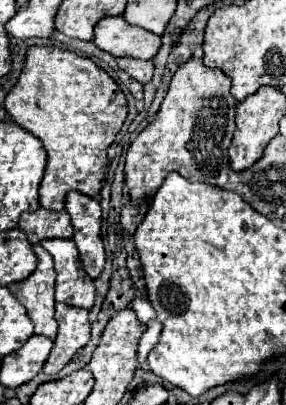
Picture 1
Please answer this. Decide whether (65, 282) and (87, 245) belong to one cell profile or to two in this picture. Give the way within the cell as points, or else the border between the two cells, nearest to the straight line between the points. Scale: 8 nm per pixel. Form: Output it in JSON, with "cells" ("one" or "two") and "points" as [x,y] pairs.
{"cells":"two","points":[[72,239],[74,240],[76,247],[78,248],[79,256],[82,262],[82,267],[84,267],[84,271],[93,280]]}

